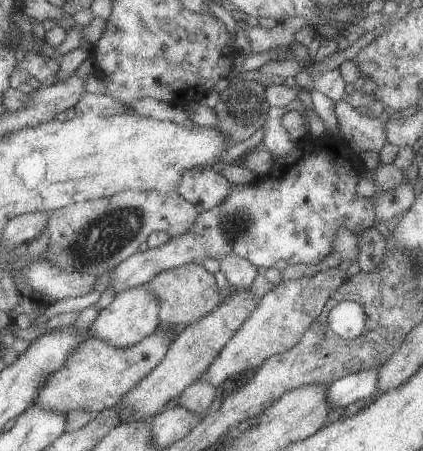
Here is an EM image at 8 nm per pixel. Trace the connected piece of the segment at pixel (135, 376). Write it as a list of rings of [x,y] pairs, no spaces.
[[[158,328],[137,344],[123,348],[112,347],[105,339],[91,337],[68,355],[63,368],[46,377],[35,403],[60,413],[83,409],[92,415],[119,405],[122,398],[167,356],[175,337],[171,329]]]

